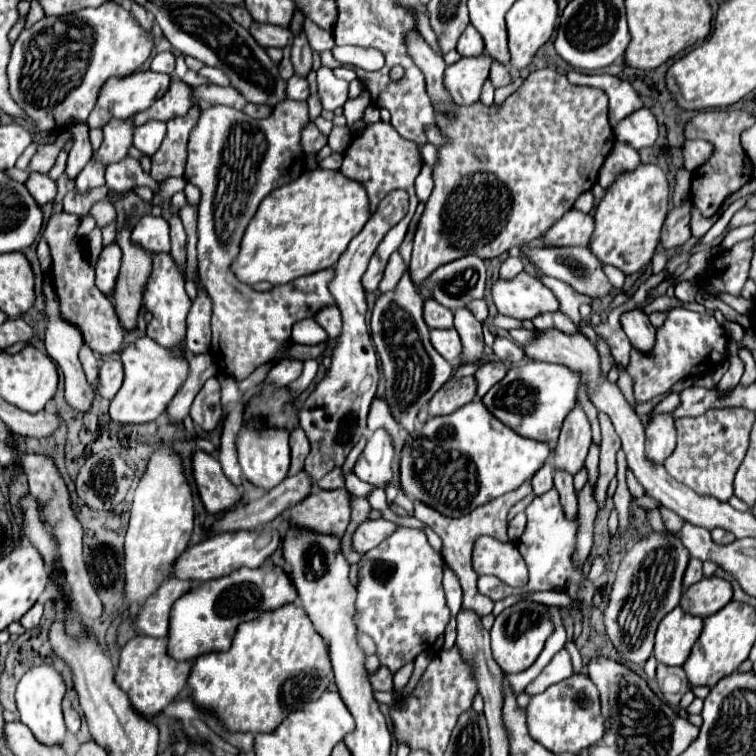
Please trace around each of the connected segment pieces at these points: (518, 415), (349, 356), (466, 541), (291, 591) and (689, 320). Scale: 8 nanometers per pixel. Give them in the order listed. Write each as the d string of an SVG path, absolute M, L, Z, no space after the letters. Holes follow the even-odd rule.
M527 362L509 368L507 376L483 396L483 402L501 422L505 422L517 434L547 442L553 448L557 444L565 416L575 408L579 380L581 376L577 376L577 372L569 372L569 368L563 364Z
M405 190L389 192L377 206L377 212L365 224L365 228L349 242L347 250L339 256L337 264L333 266L335 276L329 282L329 292L335 300L335 306L341 312L343 328L341 328L341 336L337 338L333 346L331 366L327 374L315 386L315 390L307 396L307 400L301 404L301 410L299 410L299 424L305 430L311 444L311 452L305 458L303 472L309 472L309 476L313 476L313 484L317 484L335 466L343 466L351 448L365 434L369 406L375 396L381 372L379 372L377 352L375 352L375 346L371 342L367 322L365 322L367 302L365 302L365 290L361 286L361 276L377 244L381 242L381 238L387 234L391 226L395 226L407 214L407 206L409 206L409 200L407 200Z
M525 482L521 484L521 488L513 490L513 492L507 492L505 496L499 496L497 500L491 500L489 504L483 504L481 508L475 508L469 512L469 516L461 516L461 518L449 518L449 516L441 516L437 510L429 508L427 504L421 504L421 502L413 502L413 510L415 510L415 518L419 518L421 522L429 524L433 532L439 534L439 538L443 540L443 558L445 562L453 568L453 572L457 574L459 582L461 582L461 588L463 588L463 608L469 608L469 610L475 610L479 616L485 616L493 610L493 600L489 600L487 596L483 596L479 590L477 590L477 574L473 572L471 568L471 548L473 548L473 542L475 538L487 534L487 536L493 536L501 542L509 542L507 538L507 512L513 504L517 504L521 498L525 498L527 494L531 492L531 482Z
M265 562L263 566L251 570L251 568L239 568L237 572L231 572L229 576L223 576L221 580L207 580L205 584L195 584L187 594L183 594L171 608L171 624L169 624L169 656L177 660L195 660L201 654L209 652L223 652L229 650L231 640L237 632L237 626L241 622L255 620L261 612L271 612L275 608L281 608L285 604L291 604L297 598L297 590L293 588L293 582L289 574L285 574L283 568L275 566L273 562ZM273 574L275 582L267 582L267 576Z
M673 308L667 312L665 322L657 328L657 340L651 352L631 348L629 376L633 378L633 396L637 404L645 404L665 394L677 380L695 376L707 362L707 370L721 362L721 352L727 352L729 338L725 328L709 314L689 312L685 308Z

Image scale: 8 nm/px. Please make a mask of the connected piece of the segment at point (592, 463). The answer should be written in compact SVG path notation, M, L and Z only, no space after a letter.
M591 444L589 448L589 454L587 454L587 460L585 460L585 468L587 468L587 474L589 474L589 484L591 488L595 490L595 484L597 484L597 472L599 472L599 444Z

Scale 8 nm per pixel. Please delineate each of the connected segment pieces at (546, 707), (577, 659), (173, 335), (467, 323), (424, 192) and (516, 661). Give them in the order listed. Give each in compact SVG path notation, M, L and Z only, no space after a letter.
M585 672L569 676L569 680L561 680L549 686L545 692L531 696L527 708L527 728L535 742L543 744L553 754L573 752L595 744L601 740L605 732L605 718L601 716L601 704L595 684L587 678Z
M570 641L566 642L564 647L570 654L572 665L573 665L573 673L579 673L583 667L581 654L576 647L575 643Z
M169 254L153 256L153 272L143 294L143 304L153 314L153 320L147 324L147 336L169 350L175 350L185 342L185 328L187 328L185 320L191 310L191 300L183 286L185 286L185 280L177 270L175 262L171 260L171 256Z
M457 308L455 312L455 330L461 336L463 352L461 352L461 366L475 364L481 360L485 342L483 342L483 326L475 320L475 316L469 312L469 308Z
M423 166L417 180L415 180L415 194L419 202L427 202L429 194L433 190L433 178L431 178L431 166Z
M517 602L505 608L491 628L491 650L495 662L501 666L505 674L517 674L529 668L537 656L541 654L545 640L553 634L553 620L549 620L549 606L539 602Z

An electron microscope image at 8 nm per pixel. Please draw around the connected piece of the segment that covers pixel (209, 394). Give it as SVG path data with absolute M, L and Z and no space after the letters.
M209 378L191 404L189 416L203 432L213 432L221 420L221 394L217 378Z

